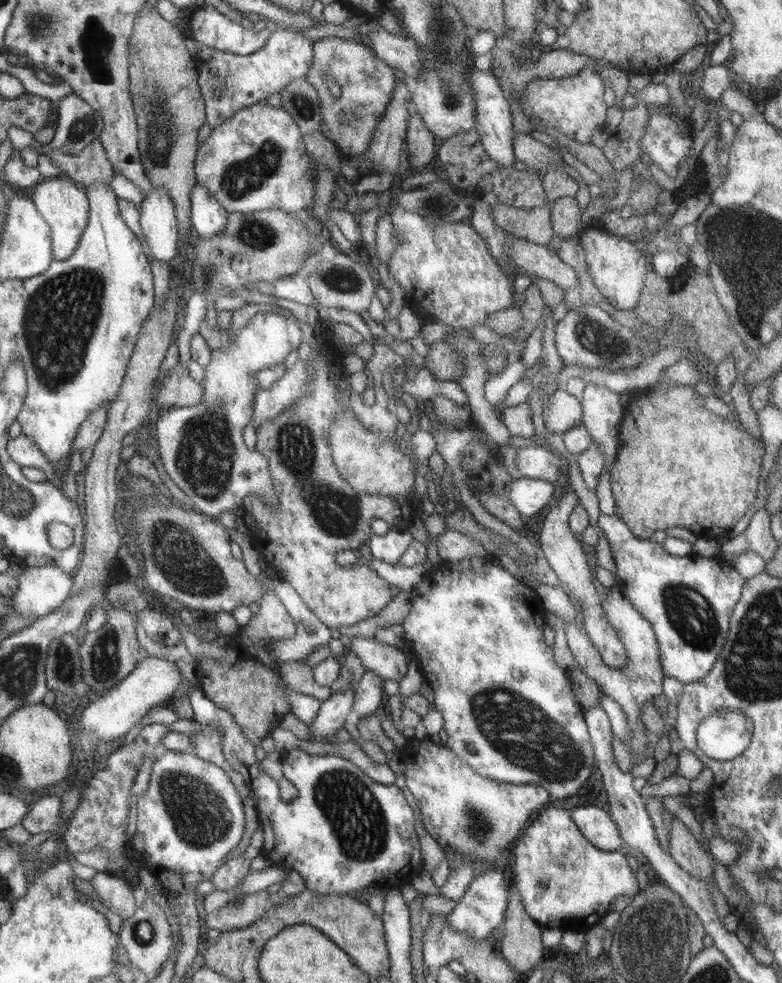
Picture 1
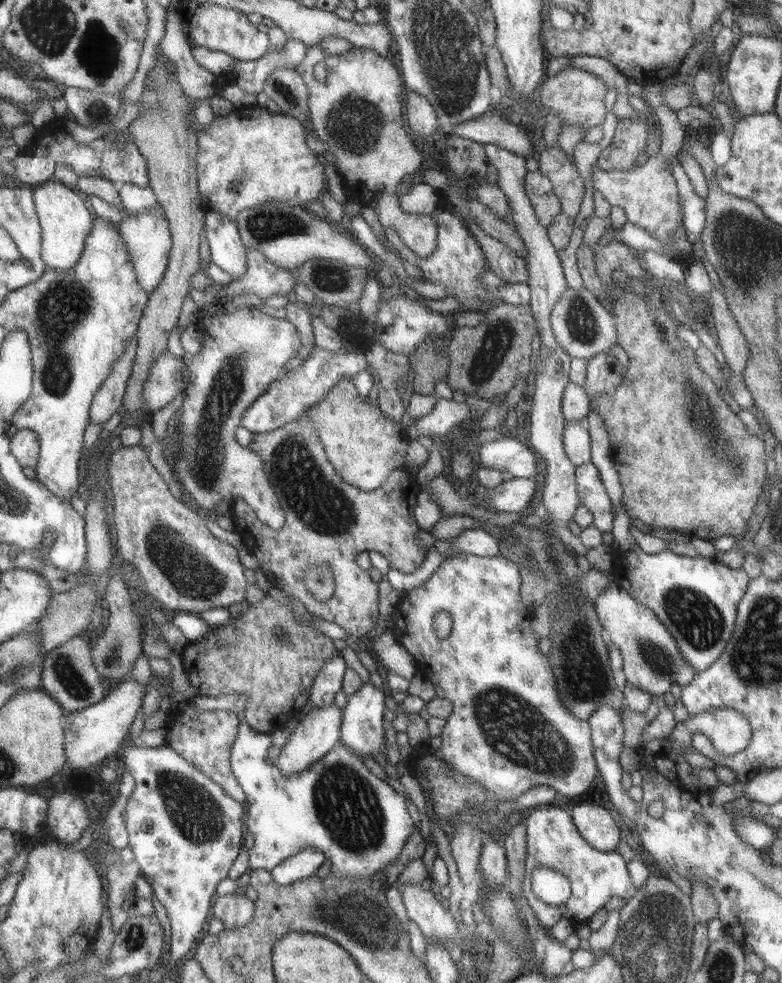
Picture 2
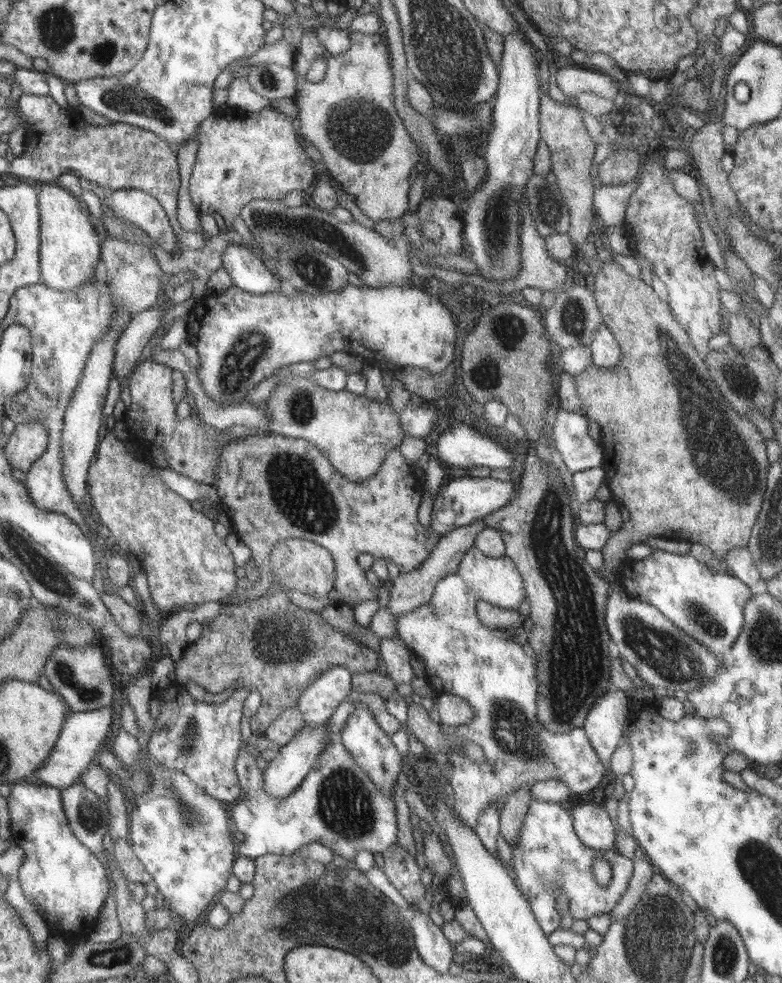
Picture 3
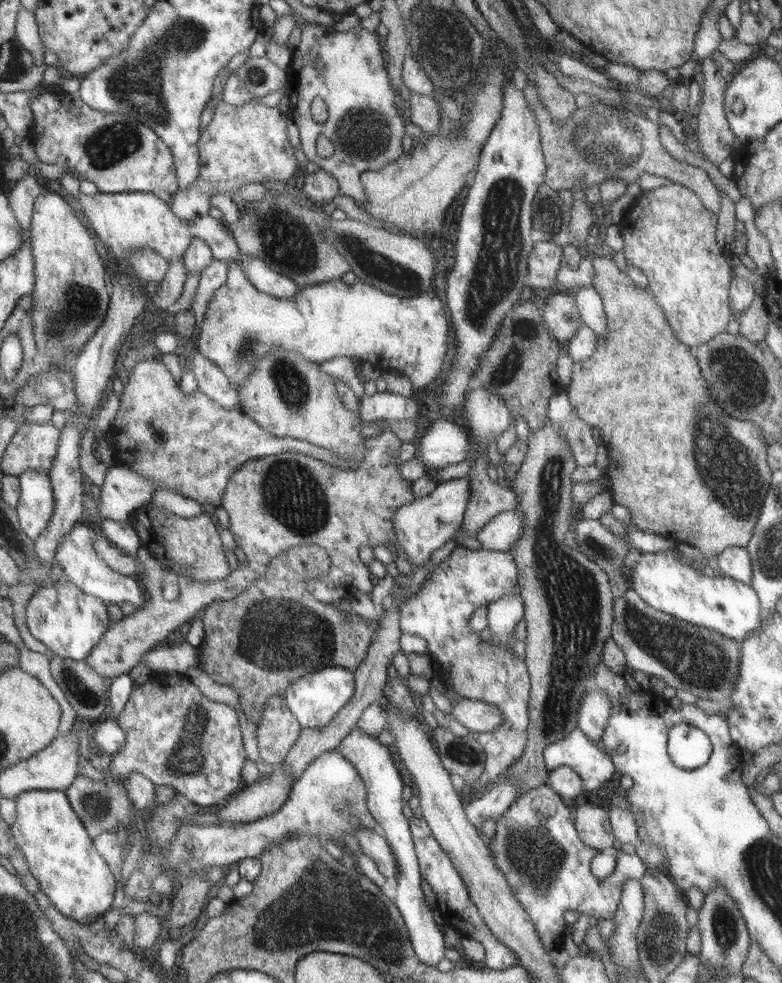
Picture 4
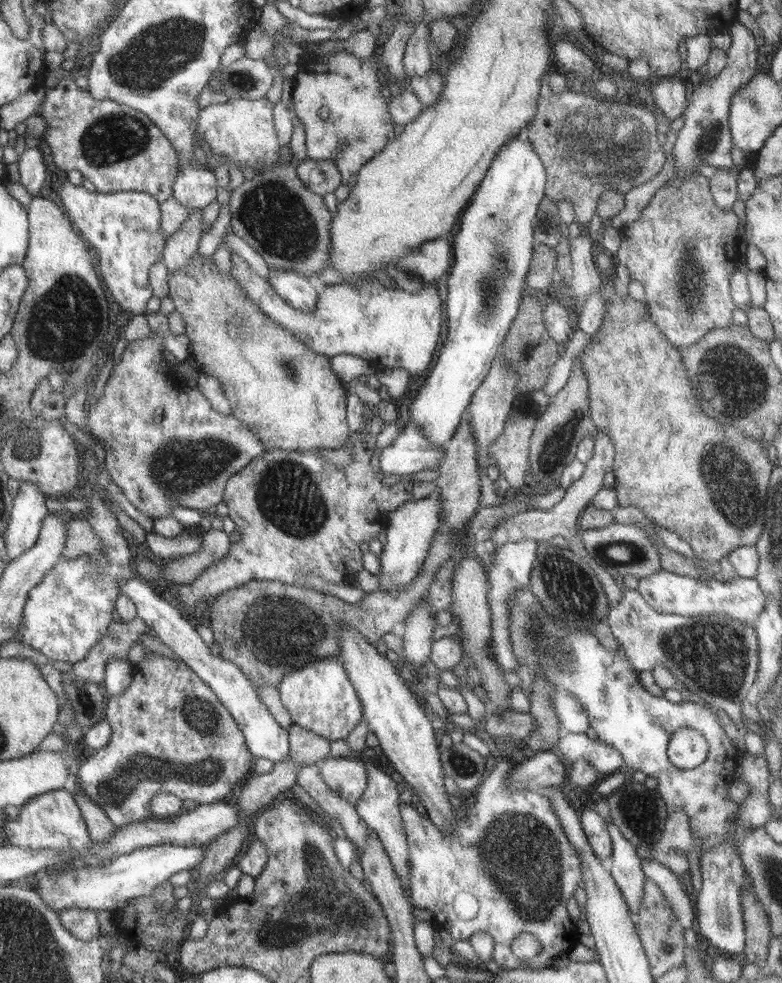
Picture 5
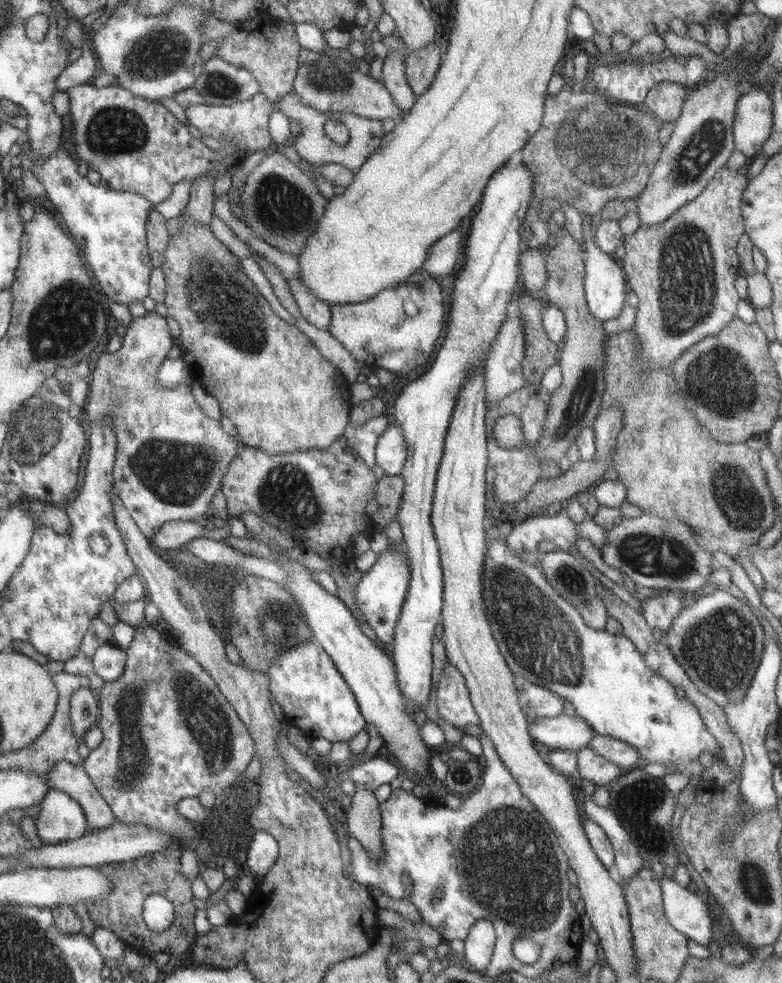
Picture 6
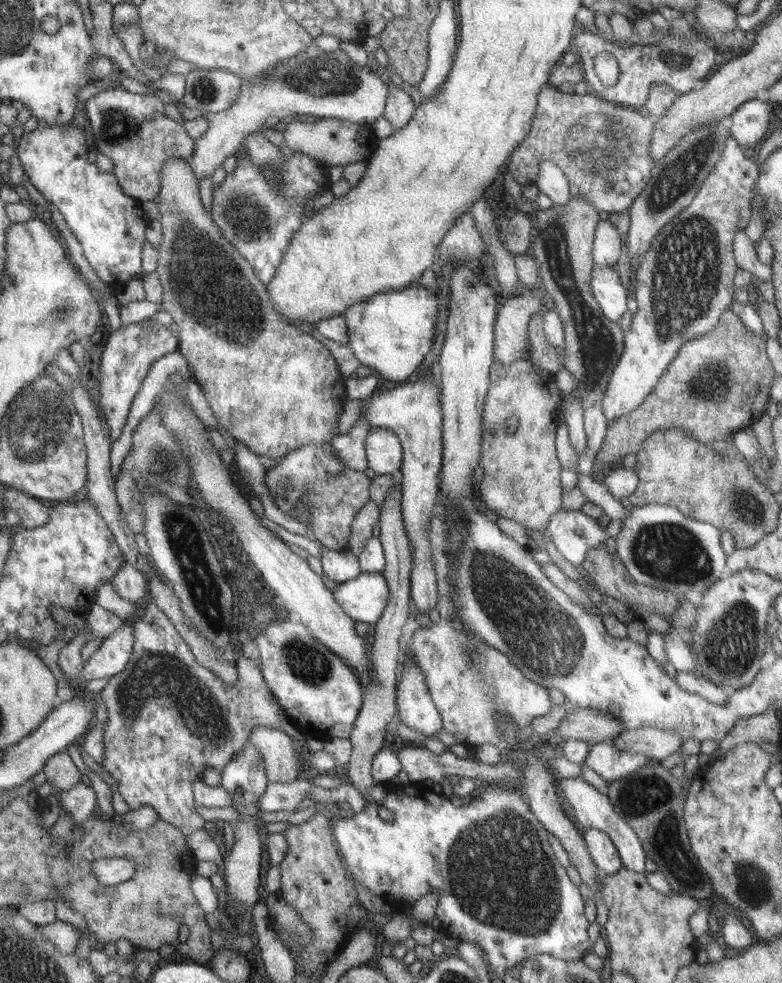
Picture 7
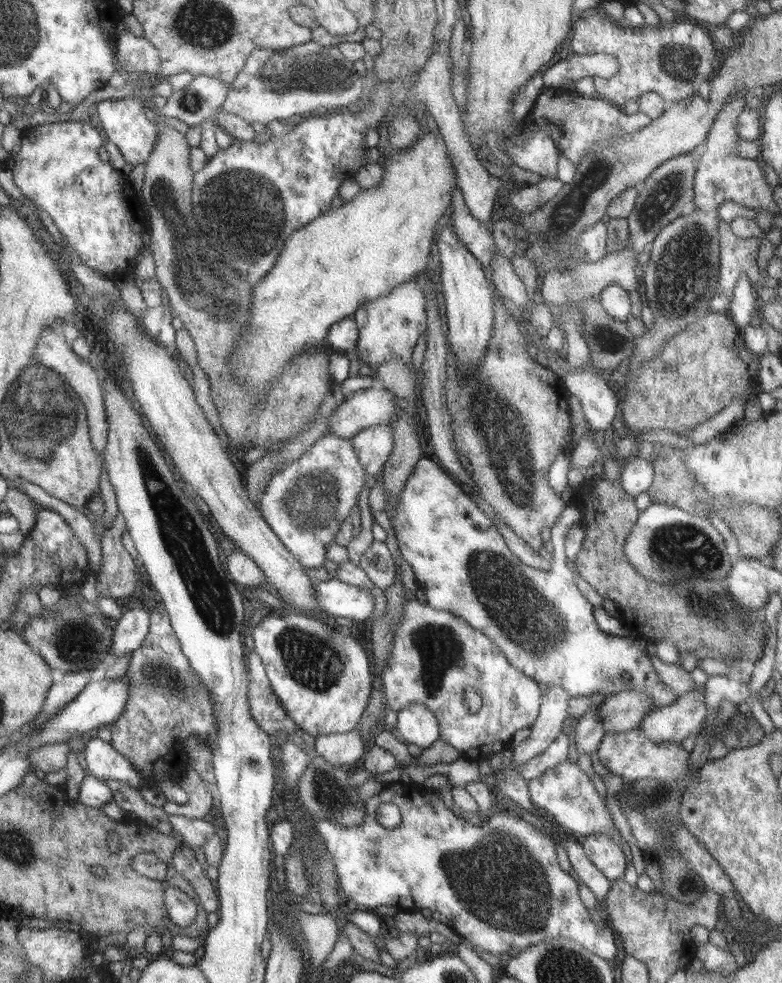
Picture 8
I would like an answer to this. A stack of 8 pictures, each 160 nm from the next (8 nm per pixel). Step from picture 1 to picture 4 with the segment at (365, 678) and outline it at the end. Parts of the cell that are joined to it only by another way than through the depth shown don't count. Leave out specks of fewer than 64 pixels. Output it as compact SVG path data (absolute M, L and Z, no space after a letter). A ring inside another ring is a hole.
M354 727L342 739L337 748L358 768L359 774L363 777L363 781L367 785L367 805L371 816L377 822L374 830L384 835L384 838L391 843L396 862L399 863L396 873L396 897L393 903L399 908L406 923L411 946L420 962L427 963L427 966L438 967L438 962L445 958L444 953L447 949L444 944L445 935L440 930L441 926L434 921L434 907L427 903L422 887L420 887L423 873L419 866L414 836L410 836L411 828L408 828L408 820L402 814L402 808L404 808L402 796L400 796L402 786L404 786L402 776L400 776L396 764L392 764L394 760L390 756L390 750L377 737L365 733L361 728Z

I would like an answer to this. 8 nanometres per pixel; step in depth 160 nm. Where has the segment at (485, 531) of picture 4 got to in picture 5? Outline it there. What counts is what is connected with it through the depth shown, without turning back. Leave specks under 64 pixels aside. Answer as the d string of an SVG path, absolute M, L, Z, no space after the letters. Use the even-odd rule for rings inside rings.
M599 431L594 438L594 453L592 459L585 464L586 469L582 477L574 484L566 489L564 499L560 500L554 508L549 510L528 510L528 512L520 512L520 514L512 514L505 516L503 521L500 521L493 530L491 540L494 546L502 546L509 542L520 542L531 538L540 542L550 542L554 536L563 536L570 545L570 550L573 550L577 555L584 558L584 562L588 562L588 566L594 570L598 580L602 584L602 589L608 598L608 604L614 606L622 598L622 589L616 584L614 577L606 573L604 568L600 567L594 558L590 557L584 543L581 541L581 535L578 526L579 516L586 511L586 508L591 505L594 496L602 490L604 476L612 471L615 463L615 447L612 445L612 440L606 433Z

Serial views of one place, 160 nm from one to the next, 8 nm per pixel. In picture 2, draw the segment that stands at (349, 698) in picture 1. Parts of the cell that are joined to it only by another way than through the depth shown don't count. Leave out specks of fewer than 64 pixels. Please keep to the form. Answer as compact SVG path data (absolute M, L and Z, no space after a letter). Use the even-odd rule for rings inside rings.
M336 705L311 709L300 722L293 728L288 744L283 746L276 766L286 775L293 775L304 769L310 768L327 752L338 745L341 739L341 724L343 710Z

